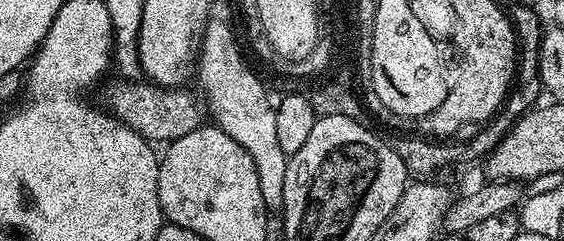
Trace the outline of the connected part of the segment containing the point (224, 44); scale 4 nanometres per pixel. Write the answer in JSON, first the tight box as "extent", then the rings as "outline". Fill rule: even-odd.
{"extent":[197,22,289,213],"outline":[[[221,22],[207,23],[203,28],[203,38],[199,40],[197,55],[197,75],[199,87],[205,100],[206,110],[213,118],[214,126],[219,127],[237,145],[241,145],[253,157],[257,177],[261,181],[261,201],[268,212],[279,213],[283,210],[285,193],[285,169],[289,156],[283,152],[277,141],[277,117],[275,103],[270,99],[269,87],[259,83],[248,75],[247,67],[239,61],[231,35]],[[203,90],[203,91],[202,91]]]}

